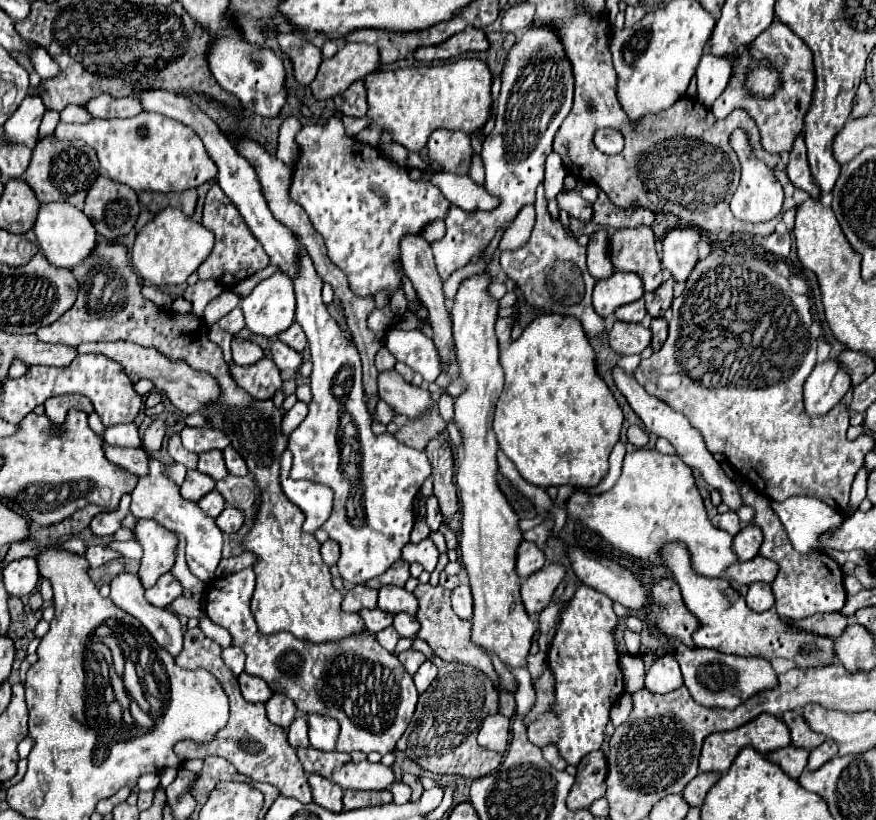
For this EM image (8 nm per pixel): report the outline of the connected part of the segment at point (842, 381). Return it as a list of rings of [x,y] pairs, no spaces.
[[[837,359],[817,363],[805,383],[805,409],[809,415],[831,411],[851,387],[849,371]]]

